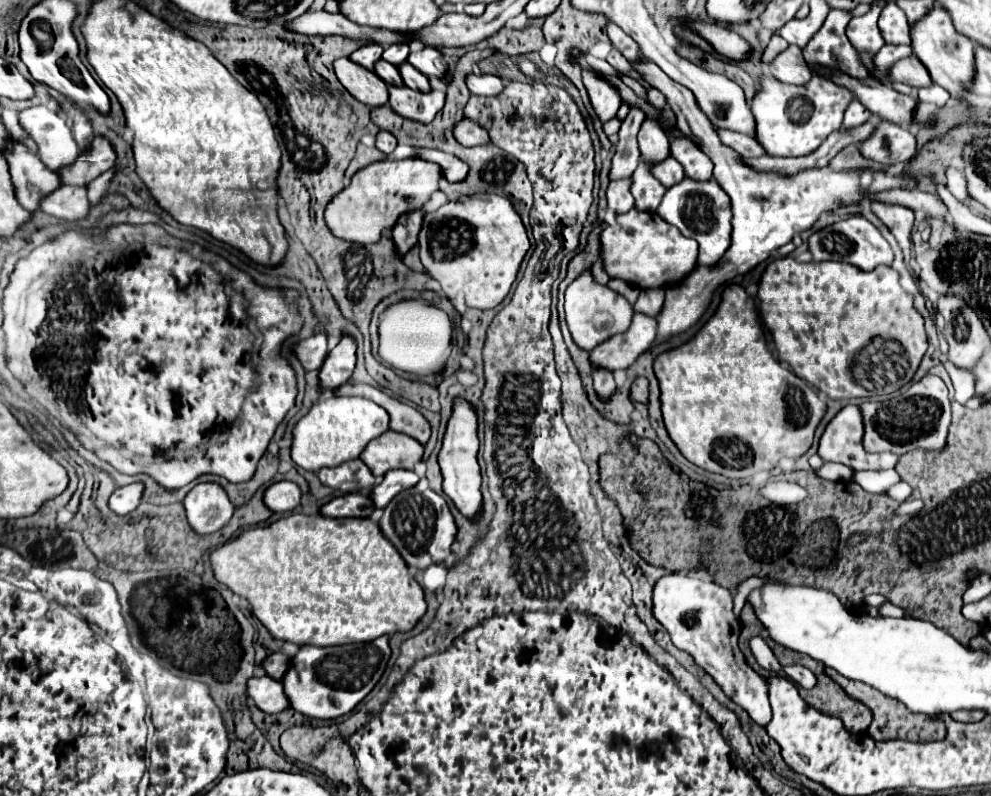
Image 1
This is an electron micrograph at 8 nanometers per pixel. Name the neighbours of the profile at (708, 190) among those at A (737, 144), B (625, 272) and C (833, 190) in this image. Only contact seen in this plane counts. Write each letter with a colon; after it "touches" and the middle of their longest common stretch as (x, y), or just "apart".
A: apart
B: touches (681, 233)
C: touches (730, 223)

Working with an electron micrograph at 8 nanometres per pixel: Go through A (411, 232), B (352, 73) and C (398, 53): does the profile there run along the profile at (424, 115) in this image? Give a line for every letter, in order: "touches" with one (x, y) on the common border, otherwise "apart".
A: apart
B: touches (388, 94)
C: apart

